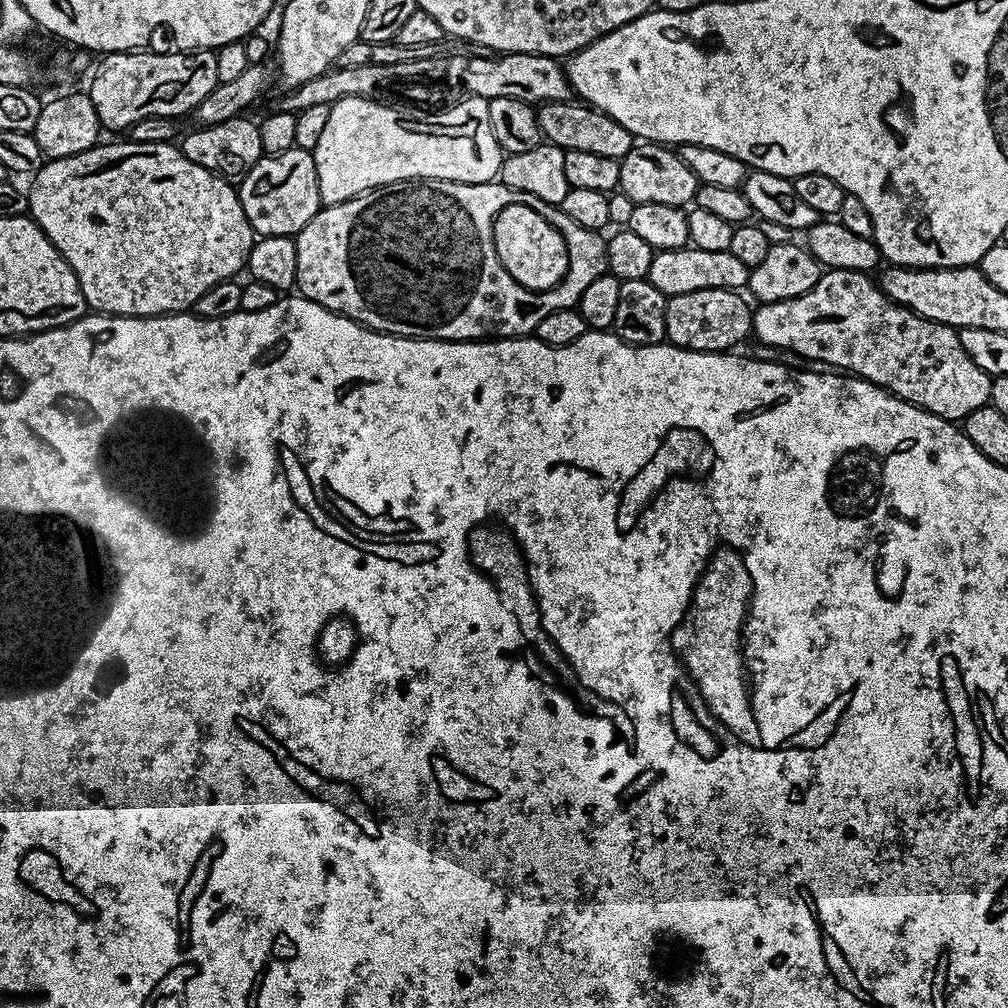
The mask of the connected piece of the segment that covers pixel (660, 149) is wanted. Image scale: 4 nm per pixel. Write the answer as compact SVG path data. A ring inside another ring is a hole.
M640 142L620 159L619 191L638 204L684 208L696 199L698 181L694 170L682 162L679 151L655 142Z

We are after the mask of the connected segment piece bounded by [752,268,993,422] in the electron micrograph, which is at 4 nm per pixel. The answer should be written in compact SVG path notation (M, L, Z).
M830 268L820 275L818 282L814 287L810 290L806 290L806 294L802 294L798 298L783 300L782 302L760 304L752 313L752 332L756 339L760 340L762 343L768 343L770 346L786 347L788 350L805 355L806 358L818 358L825 362L832 362L835 365L842 366L845 373L851 374L862 380L868 380L871 384L877 384L880 388L884 389L885 392L900 397L900 399L908 404L915 404L917 408L924 408L930 414L942 417L943 420L963 422L970 413L985 407L992 399L993 377L987 376L981 368L974 366L974 362L968 357L966 350L962 350L959 331L951 328L949 324L934 322L930 318L922 318L918 313L911 312L909 308L904 308L901 304L894 303L894 301L880 288L879 283L866 272Z

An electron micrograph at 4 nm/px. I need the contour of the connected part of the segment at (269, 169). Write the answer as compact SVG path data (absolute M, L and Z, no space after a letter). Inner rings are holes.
M295 147L277 156L261 156L239 181L238 195L242 210L257 237L295 237L322 207L316 163L311 151Z

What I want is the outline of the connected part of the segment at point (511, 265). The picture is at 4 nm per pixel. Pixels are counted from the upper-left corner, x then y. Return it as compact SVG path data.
M522 200L518 208L514 206L506 210L506 218L514 218L516 221L509 226L508 232L501 231L494 241L498 268L508 276L520 278L522 290L530 296L546 296L554 290L560 290L572 272L572 250L560 224L552 224L544 212Z

